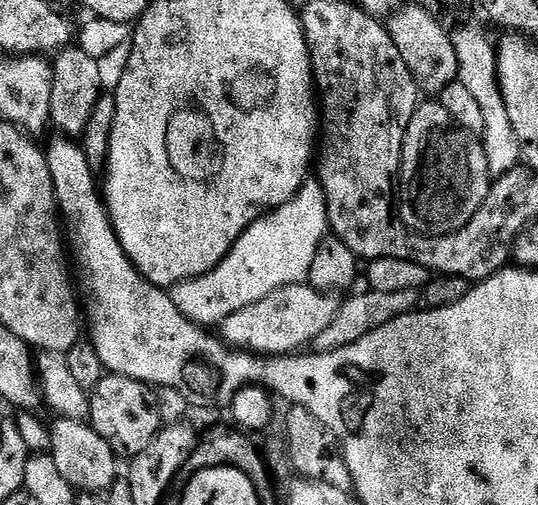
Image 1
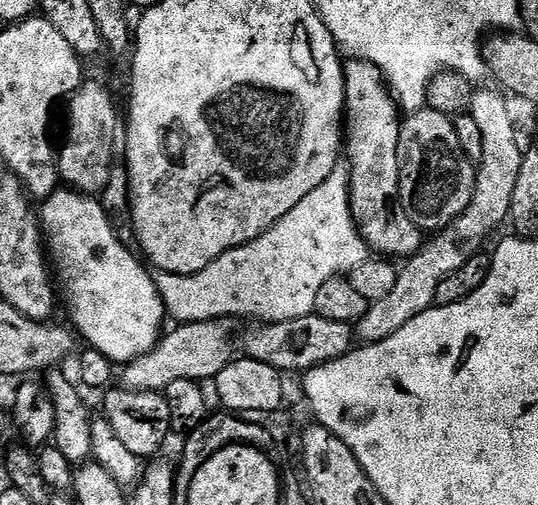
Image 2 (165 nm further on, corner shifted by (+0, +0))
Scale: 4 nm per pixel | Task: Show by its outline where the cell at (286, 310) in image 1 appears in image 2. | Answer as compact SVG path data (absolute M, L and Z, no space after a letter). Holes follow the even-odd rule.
M221 318L173 327L173 332L169 336L167 333L156 347L126 365L123 369L123 387L133 388L139 392L163 393L164 389L170 386L170 382L179 380L215 381L216 375L234 359L230 340L232 324L231 319Z

